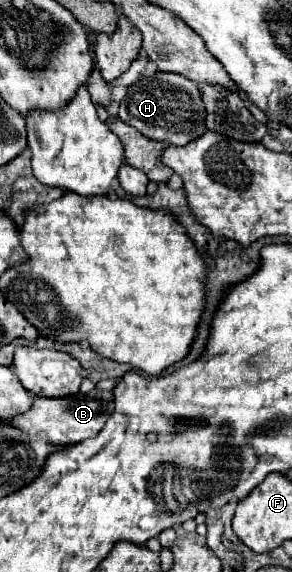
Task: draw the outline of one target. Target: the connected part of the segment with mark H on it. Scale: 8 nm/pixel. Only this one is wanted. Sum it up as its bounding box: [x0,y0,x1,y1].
[118,72,206,146]

